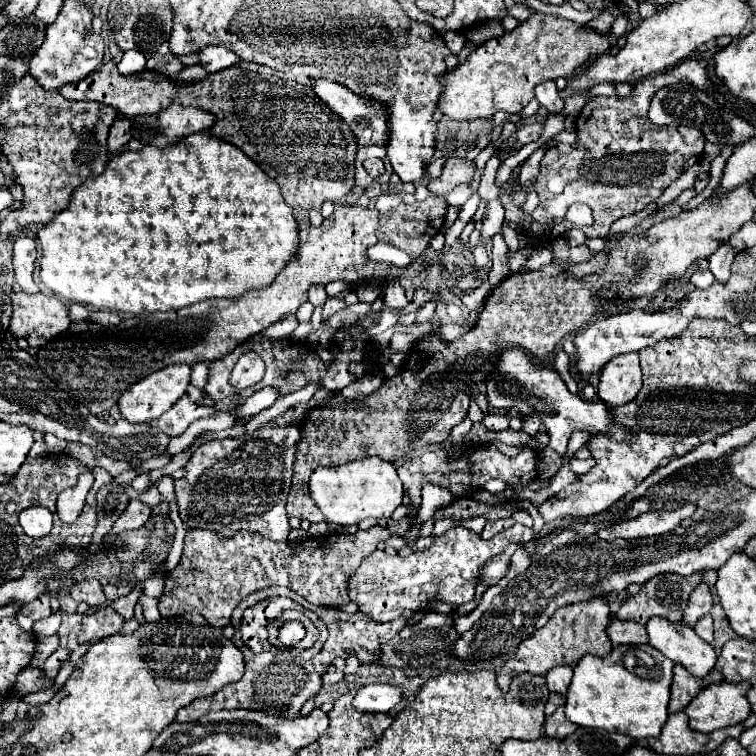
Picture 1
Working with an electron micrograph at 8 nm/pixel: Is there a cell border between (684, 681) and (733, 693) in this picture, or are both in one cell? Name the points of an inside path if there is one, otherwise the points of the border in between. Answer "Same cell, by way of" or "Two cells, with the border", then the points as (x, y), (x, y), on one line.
Two cells, with the border (684, 711), (684, 708), (700, 693), (702, 688), (724, 681)

